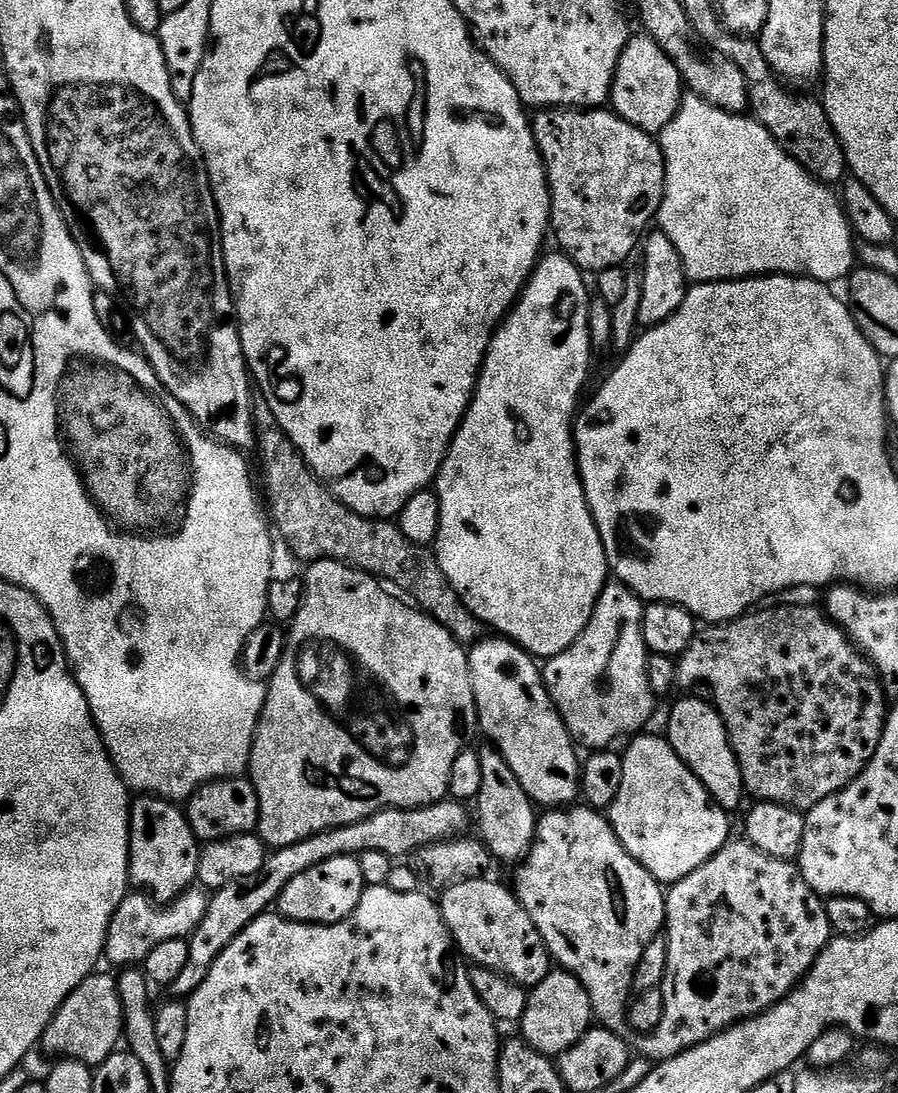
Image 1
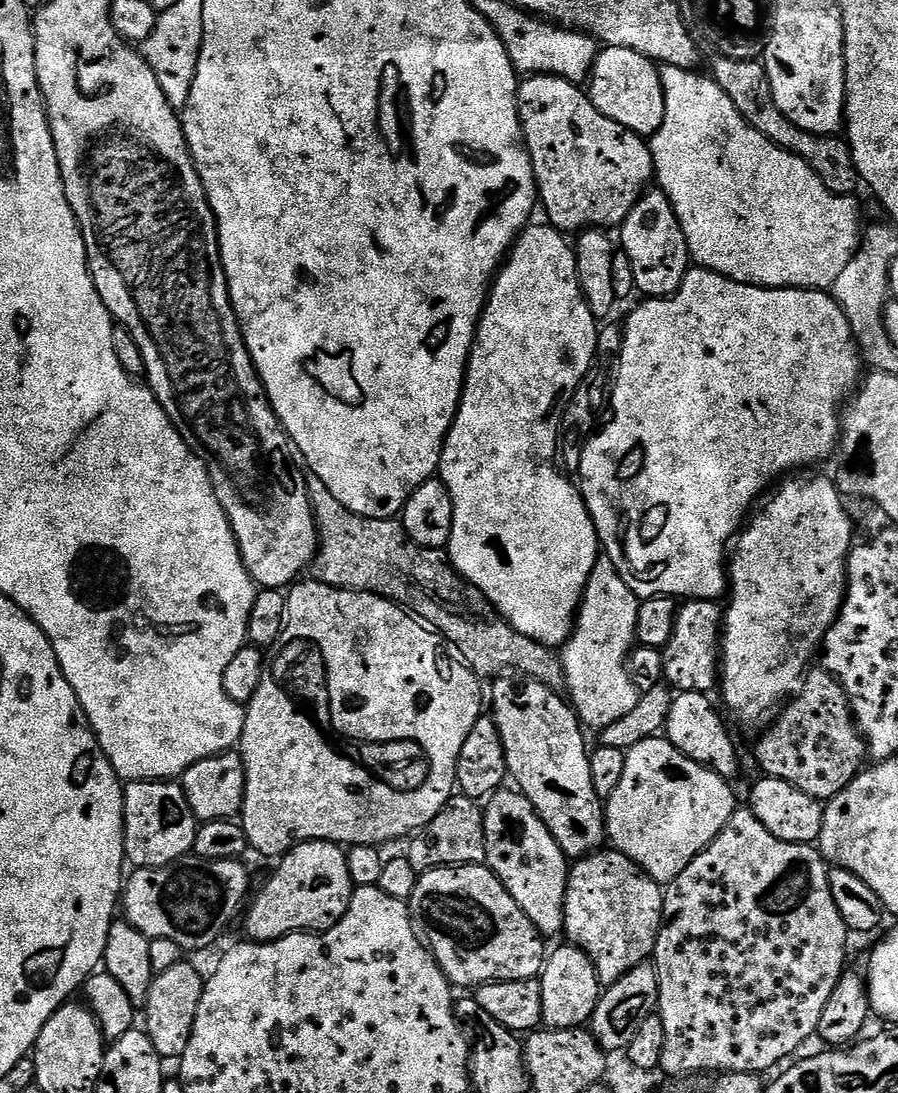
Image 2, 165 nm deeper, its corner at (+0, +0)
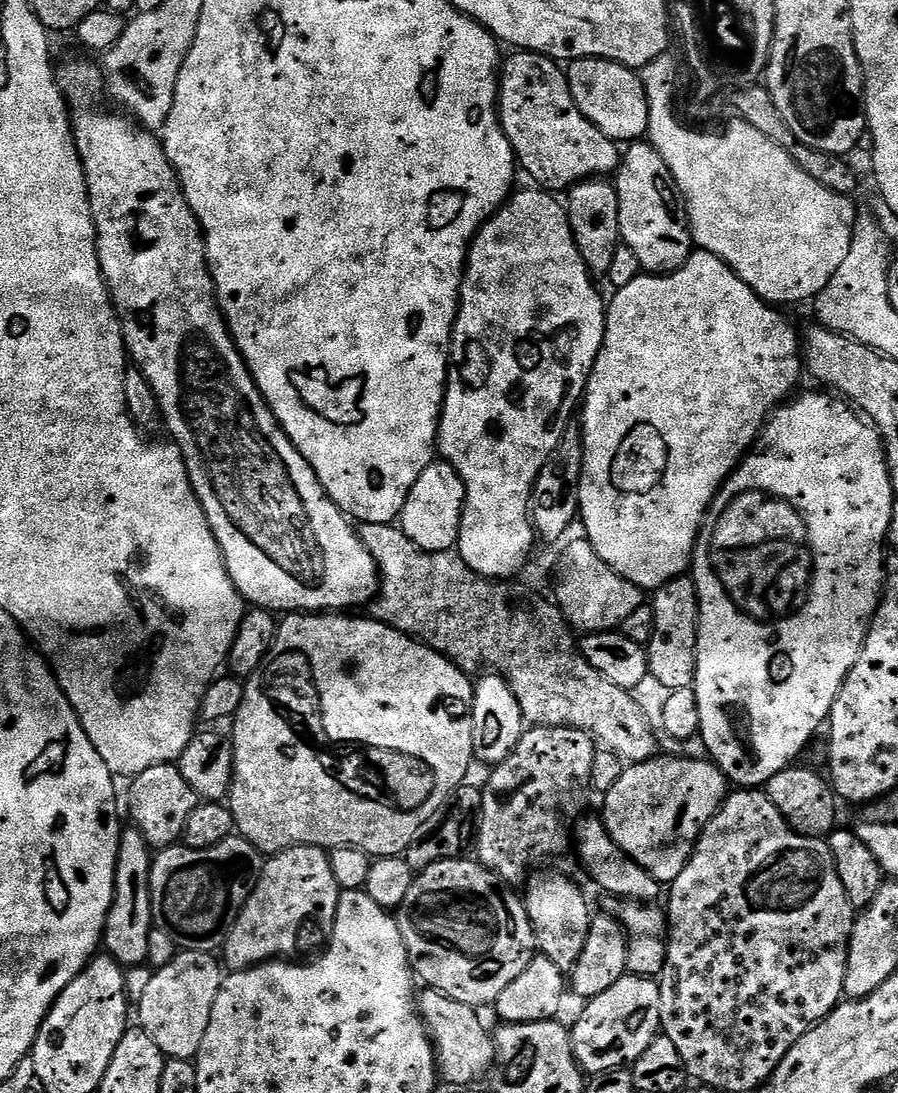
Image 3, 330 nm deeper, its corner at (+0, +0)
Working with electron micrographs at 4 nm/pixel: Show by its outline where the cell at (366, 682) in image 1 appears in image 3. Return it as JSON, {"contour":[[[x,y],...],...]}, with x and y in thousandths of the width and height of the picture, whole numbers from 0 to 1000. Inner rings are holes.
{"contour":[[[327,560],[317,563],[308,570],[307,580],[303,584],[303,589],[298,592],[298,599],[294,601],[294,604],[283,613],[283,617],[275,619],[274,625],[272,626],[272,638],[256,662],[256,665],[258,665],[258,670],[256,669],[256,680],[258,683],[258,723],[252,729],[252,735],[258,741],[258,747],[263,753],[262,760],[271,765],[272,768],[277,769],[291,781],[306,781],[308,780],[315,780],[318,776],[331,774],[360,776],[362,778],[390,774],[391,776],[398,776],[410,780],[415,785],[427,785],[430,783],[444,784],[457,774],[457,770],[461,770],[461,763],[465,763],[465,756],[470,756],[470,752],[474,752],[480,748],[488,741],[488,737],[492,737],[492,734],[497,734],[500,726],[522,713],[521,702],[528,699],[528,693],[526,691],[526,635],[528,626],[523,621],[522,616],[518,615],[506,605],[500,604],[498,600],[492,599],[491,597],[484,597],[476,589],[470,589],[467,586],[460,586],[459,583],[453,582],[450,578],[445,578],[442,575],[435,575],[433,571],[428,571],[423,567],[413,565],[406,565],[404,567],[403,565],[396,563],[401,562],[375,562],[373,560],[344,562],[341,560]]]}

